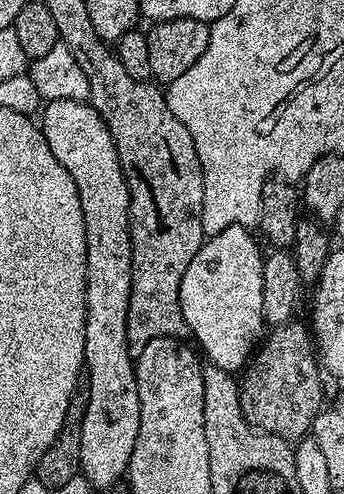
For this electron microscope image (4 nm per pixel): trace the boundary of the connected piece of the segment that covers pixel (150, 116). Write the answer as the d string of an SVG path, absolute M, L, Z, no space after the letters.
M150 102L150 108L124 108L124 110L126 110L126 112L122 112L124 116L112 118L109 123L108 120L104 120L104 124L108 128L112 140L124 140L124 142L116 143L116 156L122 165L122 175L130 193L130 299L128 300L126 312L126 349L130 351L131 355L136 356L152 340L157 338L181 339L187 333L186 322L182 319L181 311L178 309L178 289L180 288L180 280L184 276L192 256L198 254L198 250L202 247L204 241L202 232L202 169L198 163L192 136L172 116L170 110L167 114L162 114L156 106L152 106L152 102Z

